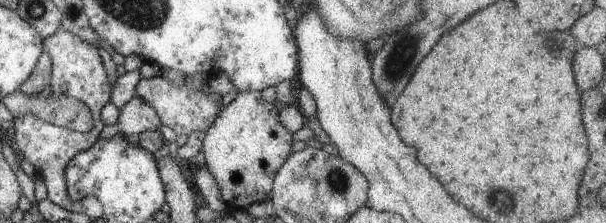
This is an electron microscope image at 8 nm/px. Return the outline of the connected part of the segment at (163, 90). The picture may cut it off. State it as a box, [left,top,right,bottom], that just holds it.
[135,77,221,135]

